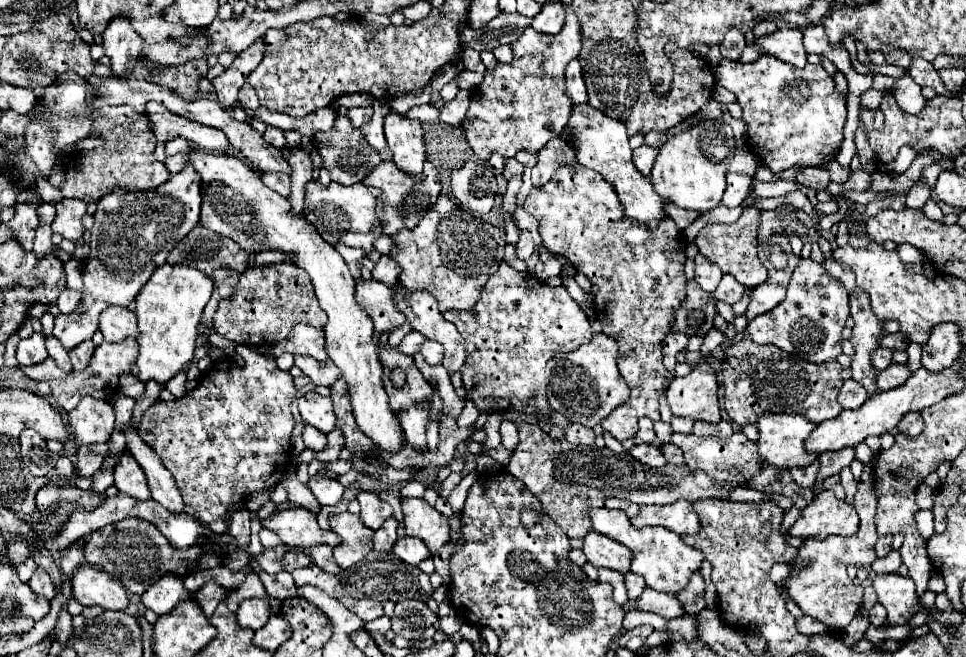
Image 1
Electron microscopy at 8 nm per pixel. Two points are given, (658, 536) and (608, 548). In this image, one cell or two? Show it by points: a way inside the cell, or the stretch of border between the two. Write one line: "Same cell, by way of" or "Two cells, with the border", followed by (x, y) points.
Two cells, with the border (593, 528), (599, 534), (607, 535), (607, 538), (615, 539), (618, 543), (622, 543), (623, 546), (630, 549), (632, 554), (630, 571)

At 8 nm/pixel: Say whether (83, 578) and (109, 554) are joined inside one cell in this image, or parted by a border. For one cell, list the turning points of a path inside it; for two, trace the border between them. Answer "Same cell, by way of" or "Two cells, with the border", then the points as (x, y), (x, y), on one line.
Two cells, with the border (85, 564), (98, 566), (106, 571), (108, 575), (111, 575), (117, 582), (120, 582), (131, 595)

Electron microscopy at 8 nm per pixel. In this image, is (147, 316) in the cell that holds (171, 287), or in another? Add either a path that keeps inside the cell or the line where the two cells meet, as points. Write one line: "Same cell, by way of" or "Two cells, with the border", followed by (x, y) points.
Same cell, by way of (172, 312)

